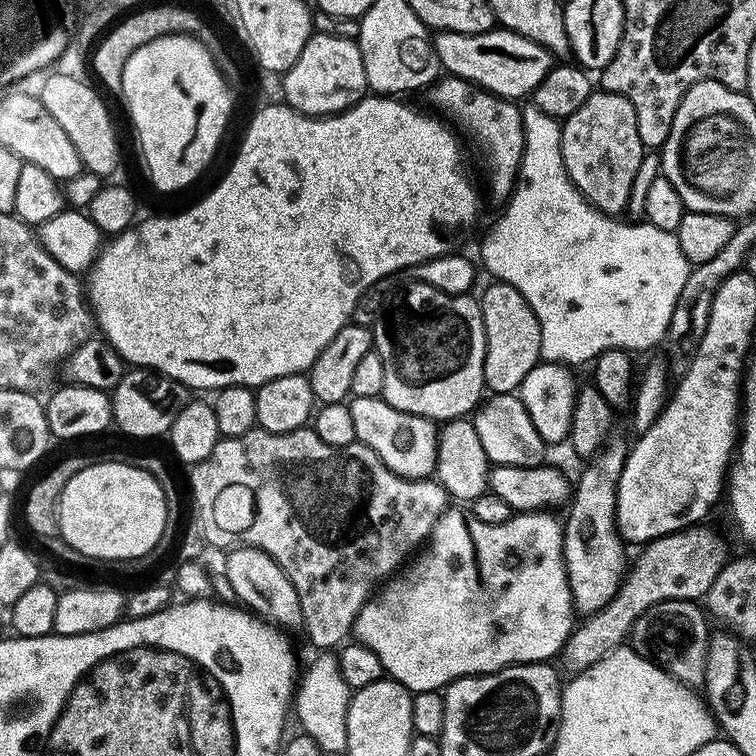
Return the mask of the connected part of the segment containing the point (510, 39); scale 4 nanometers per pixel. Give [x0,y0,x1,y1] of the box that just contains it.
[434,30,554,102]

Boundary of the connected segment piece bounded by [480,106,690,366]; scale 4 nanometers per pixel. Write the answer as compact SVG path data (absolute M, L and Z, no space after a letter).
M528 106L523 109L524 113L524 153L520 163L520 174L516 182L516 187L512 190L512 195L507 201L508 209L504 212L504 217L496 224L496 229L484 240L484 245L480 248L480 256L484 259L484 264L488 267L488 272L501 284L508 284L534 310L534 314L540 323L542 330L542 346L540 347L541 361L551 362L565 366L575 366L574 364L584 364L595 361L606 350L623 348L633 350L632 348L652 348L658 342L665 339L665 332L670 326L671 315L674 314L675 303L678 302L678 296L682 293L682 286L685 285L690 271L690 265L687 258L682 254L678 246L678 238L675 232L658 230L658 226L647 222L636 222L633 228L627 228L624 224L617 222L611 216L605 216L602 212L597 212L593 204L579 192L572 184L572 179L568 176L568 171L562 158L560 149L560 129L561 121L554 117L548 117L540 109Z

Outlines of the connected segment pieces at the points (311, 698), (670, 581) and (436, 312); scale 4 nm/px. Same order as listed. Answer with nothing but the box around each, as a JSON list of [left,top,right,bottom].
[[294,650,352,755],[562,526,730,674],[370,282,486,422]]

